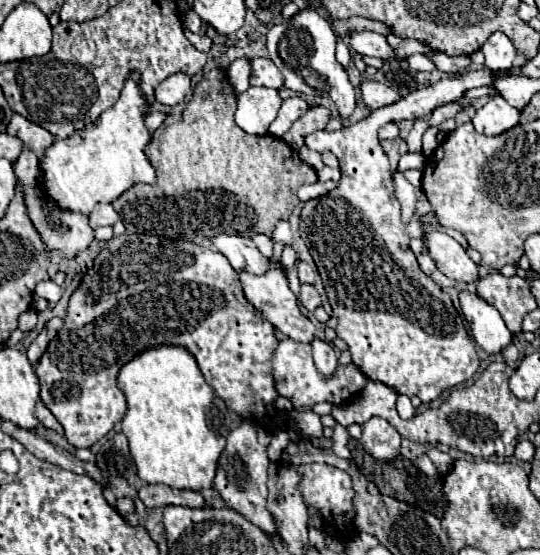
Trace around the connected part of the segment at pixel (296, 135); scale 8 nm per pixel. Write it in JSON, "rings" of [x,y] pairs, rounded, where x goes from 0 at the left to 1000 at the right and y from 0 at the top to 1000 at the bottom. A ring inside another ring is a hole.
{"rings":[[[580,191],[557,213],[550,213],[543,220],[543,227],[520,245],[520,252],[550,270],[550,256],[557,256],[576,238],[598,234],[602,223],[609,220],[609,213],[613,213],[613,202],[602,191]]]}

